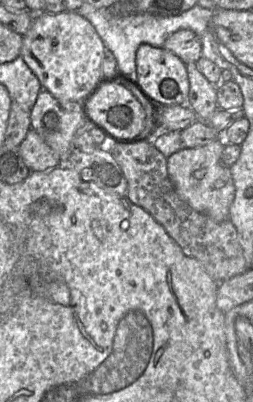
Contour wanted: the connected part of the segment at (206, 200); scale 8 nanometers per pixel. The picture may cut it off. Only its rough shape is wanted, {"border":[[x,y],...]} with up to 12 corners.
{"border":[[222,136],[167,158],[178,196],[215,222],[235,197]]}

